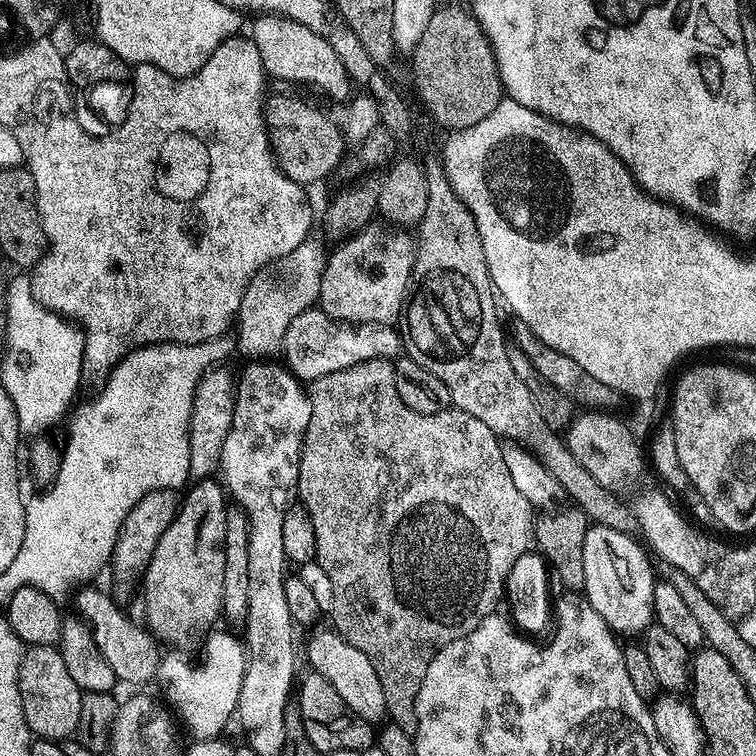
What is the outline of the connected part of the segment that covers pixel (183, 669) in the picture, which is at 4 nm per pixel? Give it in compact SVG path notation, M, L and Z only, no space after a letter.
M217 630L211 631L210 635L204 642L204 650L198 660L198 664L193 665L189 656L182 653L180 649L176 648L170 652L164 652L160 657L160 662L158 663L158 673L157 681L164 682L164 692L166 694L167 700L170 702L171 706L176 710L179 718L184 722L185 726L194 734L193 737L199 740L212 740L221 737L224 732L224 728L229 724L230 720L233 721L235 714L238 709L238 702L240 696L240 690L246 670L247 662L247 652L244 650L243 641L236 635L236 637L228 632L216 632Z

